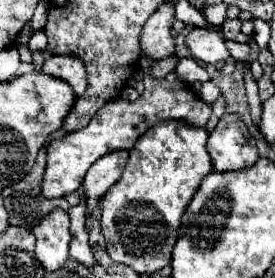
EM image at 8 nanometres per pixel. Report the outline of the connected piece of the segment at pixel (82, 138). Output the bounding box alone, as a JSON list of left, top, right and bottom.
[42,61,212,199]

